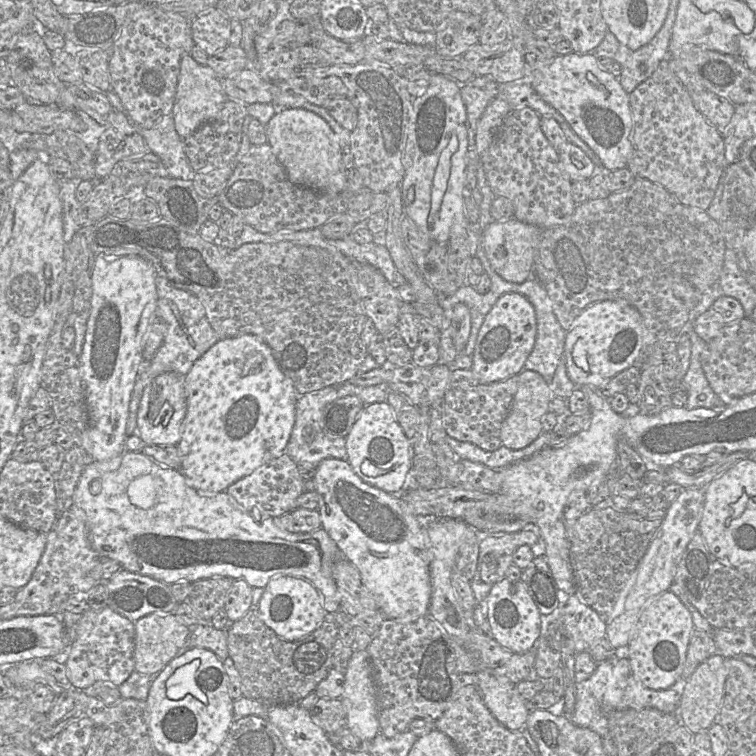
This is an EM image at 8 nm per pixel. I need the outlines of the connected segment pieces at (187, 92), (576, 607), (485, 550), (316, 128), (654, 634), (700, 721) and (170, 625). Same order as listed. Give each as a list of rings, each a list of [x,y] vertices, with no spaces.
[[[191,51],[183,56],[180,63],[180,74],[177,85],[176,99],[172,112],[175,129],[184,139],[204,123],[215,119],[222,110],[226,99],[222,81],[207,65],[198,64],[191,56]]]
[[[570,595],[565,604],[563,623],[563,638],[573,640],[576,654],[606,638],[606,621],[577,595]]]
[[[523,529],[480,538],[478,568],[471,581],[477,603],[486,601],[494,584],[505,579],[508,568],[513,564],[513,555],[521,546],[533,549],[535,557],[545,556],[545,542],[538,531]]]
[[[278,108],[266,126],[266,134],[267,144],[293,184],[328,194],[339,194],[346,189],[347,172],[342,163],[341,146],[333,130],[320,116],[305,109]]]
[[[670,590],[647,604],[637,624],[637,631],[627,648],[616,648],[617,657],[628,658],[633,674],[648,688],[664,690],[682,675],[691,632],[692,615],[681,600]]]
[[[719,652],[704,660],[687,679],[677,716],[692,734],[708,729],[716,722],[725,693],[725,682],[728,674],[728,659]]]
[[[150,614],[135,624],[135,671],[158,674],[188,647],[191,629],[174,614]]]

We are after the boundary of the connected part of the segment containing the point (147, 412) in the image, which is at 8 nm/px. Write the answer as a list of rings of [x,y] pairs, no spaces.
[[[166,372],[143,389],[137,412],[137,434],[146,445],[178,445],[187,412],[184,376]]]

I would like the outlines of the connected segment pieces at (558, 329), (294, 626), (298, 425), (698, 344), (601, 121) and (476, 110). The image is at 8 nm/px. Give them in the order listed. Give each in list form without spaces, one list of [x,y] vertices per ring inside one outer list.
[[[527,280],[522,286],[507,293],[524,295],[534,306],[537,319],[537,335],[535,345],[528,356],[523,370],[538,372],[544,380],[551,383],[557,366],[564,359],[564,346],[567,331],[558,322],[552,301],[543,285],[536,280]]]
[[[278,576],[268,582],[258,612],[262,621],[286,641],[297,641],[311,634],[325,621],[327,613],[317,589],[310,582],[292,576]]]
[[[344,382],[300,395],[296,401],[295,424],[285,453],[296,464],[312,464],[318,466],[327,458],[348,461],[346,439],[344,437],[329,437],[323,429],[323,410],[325,406],[345,396],[357,396],[365,405],[386,402],[388,391],[390,390],[387,386],[357,386],[350,382]]]
[[[700,314],[696,315],[693,319],[692,326],[690,326],[690,340],[691,340],[691,358],[690,366],[682,379],[687,392],[686,409],[692,410],[696,408],[711,408],[716,400],[720,400],[715,392],[710,387],[702,365],[701,354],[705,348],[704,342],[694,330],[694,320]]]
[[[576,52],[567,55],[556,54],[549,62],[529,70],[526,81],[543,100],[563,116],[572,130],[596,153],[608,170],[627,167],[633,148],[634,128],[629,94],[616,77],[599,66],[595,56]]]
[[[469,84],[462,85],[460,89],[466,108],[468,147],[470,150],[476,150],[477,123],[494,95]]]

